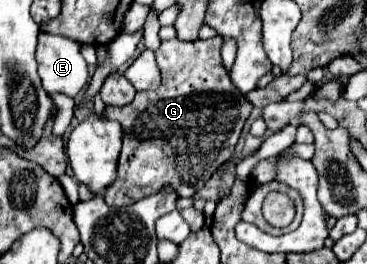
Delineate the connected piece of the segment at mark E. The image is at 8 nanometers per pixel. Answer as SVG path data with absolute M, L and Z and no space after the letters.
M38 35L38 75L48 93L76 97L88 83L88 67L80 53L80 43L64 35Z

